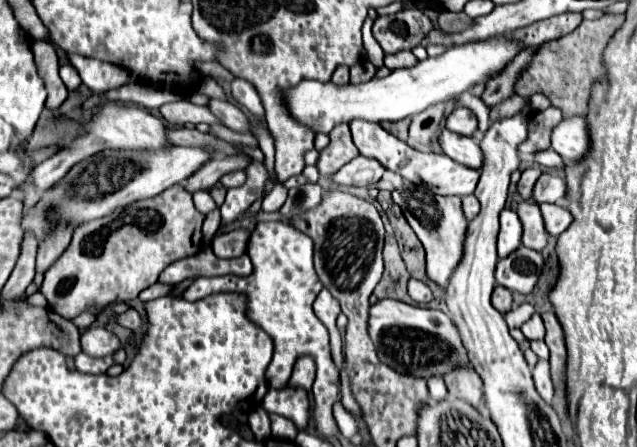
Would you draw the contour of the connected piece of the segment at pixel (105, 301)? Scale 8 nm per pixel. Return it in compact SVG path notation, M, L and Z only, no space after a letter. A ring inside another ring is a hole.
M177 184L161 192L161 196L141 200L137 204L129 204L129 208L85 222L81 224L81 228L75 228L69 248L45 272L39 292L47 298L49 308L57 312L59 316L63 316L65 320L73 320L89 306L109 306L113 302L129 302L137 298L141 290L155 284L159 274L165 270L165 266L199 252L203 220L205 220L205 214L201 214L193 206L191 194Z

